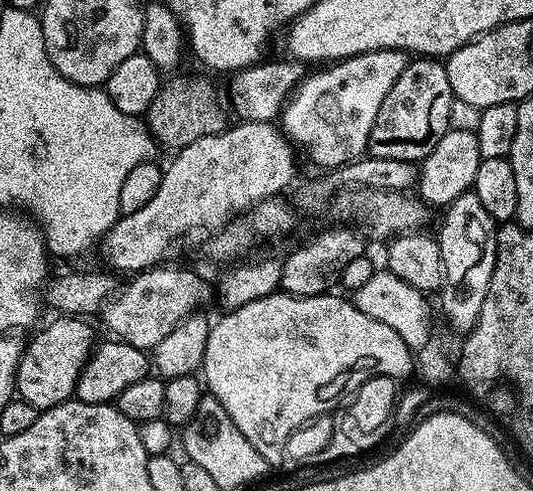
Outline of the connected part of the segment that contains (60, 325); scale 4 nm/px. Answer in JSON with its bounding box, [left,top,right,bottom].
[16,314,94,410]

